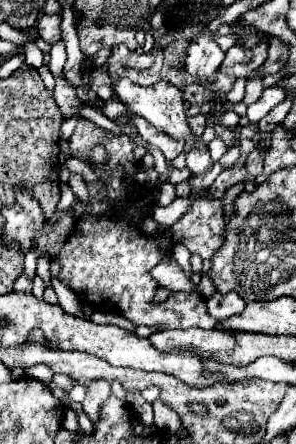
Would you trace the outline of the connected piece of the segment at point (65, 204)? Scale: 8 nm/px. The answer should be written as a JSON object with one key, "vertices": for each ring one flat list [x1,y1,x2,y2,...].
{"vertices":[[61,184,61,196,60,200,57,204,57,210,55,214,52,216,51,224,55,223,57,221,57,218,61,216,61,214,68,209,72,203,75,202,76,197,72,193,71,187,68,184]]}

